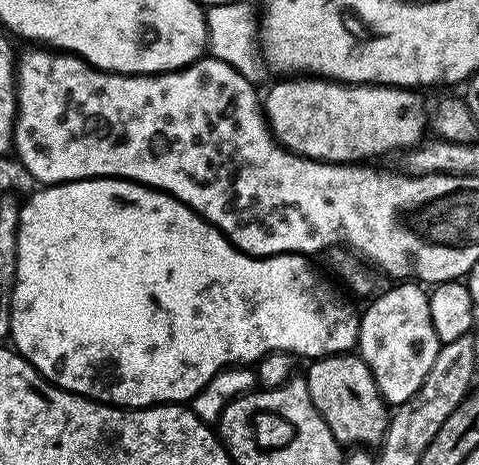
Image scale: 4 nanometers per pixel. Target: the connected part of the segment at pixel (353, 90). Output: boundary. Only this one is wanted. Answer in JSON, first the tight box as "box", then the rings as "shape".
{"box":[263,79,427,163],"shape":[[[281,79],[278,85],[270,87],[263,93],[263,108],[265,110],[265,120],[269,123],[269,129],[273,137],[285,149],[292,149],[293,152],[309,157],[312,161],[331,161],[334,163],[365,163],[369,157],[381,157],[384,153],[393,153],[411,149],[415,145],[420,145],[427,133],[427,110],[421,102],[420,92],[409,87],[398,87],[396,85],[346,85],[340,81],[327,81],[324,79]]]}

